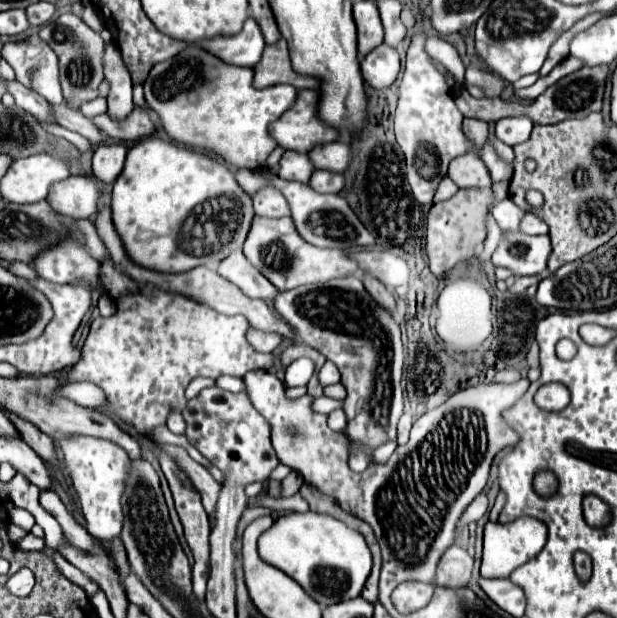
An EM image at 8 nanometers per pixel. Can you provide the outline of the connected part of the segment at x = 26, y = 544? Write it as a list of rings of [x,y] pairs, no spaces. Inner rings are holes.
[[[28,533],[22,540],[21,543],[17,543],[21,549],[27,549],[27,551],[31,551],[31,549],[43,549],[45,547],[45,539],[35,537],[33,534]]]

